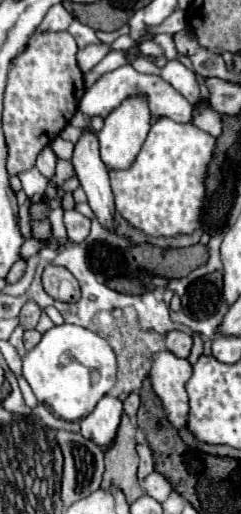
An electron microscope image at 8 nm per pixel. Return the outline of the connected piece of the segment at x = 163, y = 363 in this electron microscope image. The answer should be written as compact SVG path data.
M169 351L155 353L149 377L175 429L183 429L187 425L189 397L185 391L185 383L189 381L191 375L193 375L193 365L187 359L179 359Z

